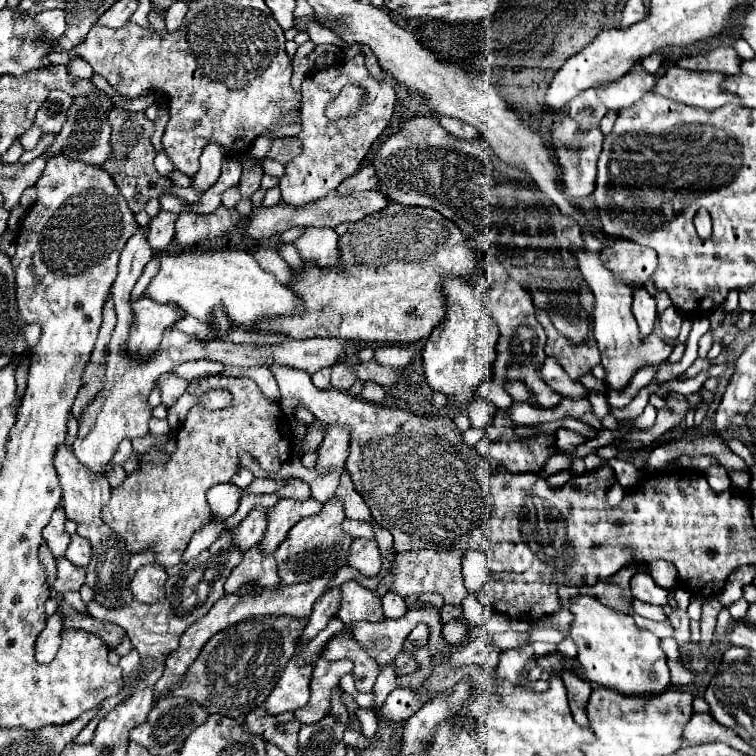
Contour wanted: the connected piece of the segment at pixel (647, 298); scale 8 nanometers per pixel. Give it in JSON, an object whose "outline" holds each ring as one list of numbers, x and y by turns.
{"outline":[[644,286,634,288,634,304,632,312,638,320,640,334,648,336,654,330,654,318,656,318,656,300,646,292]]}

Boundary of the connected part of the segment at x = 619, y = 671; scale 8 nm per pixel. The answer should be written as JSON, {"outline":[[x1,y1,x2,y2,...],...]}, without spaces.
{"outline":[[576,596,570,598,570,612,574,614,570,636,578,646,578,662,584,668,584,676,598,686,622,692,622,694,662,694,670,686,670,672,666,666,666,654,658,646,658,638,644,628,638,628,634,618,622,612,616,612,604,604,600,604,594,596]]}

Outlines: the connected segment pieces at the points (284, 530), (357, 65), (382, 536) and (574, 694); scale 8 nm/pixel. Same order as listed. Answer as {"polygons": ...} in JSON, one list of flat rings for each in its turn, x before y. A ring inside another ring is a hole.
{"polygons":[[[308,498,306,502,296,502,296,500,278,500,276,506,268,508,268,528,262,536,260,552,272,554,288,536,290,528,312,514,318,514,322,508,320,502]],[[362,52,356,54,354,58,346,60,340,66,322,68,304,78,302,106,300,106,302,130,296,134,296,138,300,140,302,152,284,164,286,172,280,178,282,200,286,204,304,206,312,200,324,198,330,190,338,188,338,184,342,180,346,180,348,176,352,176,358,170,368,148,390,122,390,116,394,112,394,102,396,102,394,84,396,84,396,80,386,70,384,70,384,80,376,80,368,72,366,56],[346,84,356,84,364,90,364,104,360,106,360,110,356,110,356,114,346,116,344,120,338,120,338,122,328,120,324,116,324,108,340,94,340,90]],[[376,526,376,532,374,532,374,538,378,540,378,546,380,546,380,552,382,554,390,554,394,550,392,546,392,534,380,526]],[[564,670,564,672,562,672,562,680,564,680,564,686,566,686,566,690,568,690,568,702,570,702,570,710,572,710,572,716,574,716,574,720,576,720,576,724,588,728,586,704,588,704,588,696,592,694,590,682,578,678,578,676,572,674,570,670]]]}

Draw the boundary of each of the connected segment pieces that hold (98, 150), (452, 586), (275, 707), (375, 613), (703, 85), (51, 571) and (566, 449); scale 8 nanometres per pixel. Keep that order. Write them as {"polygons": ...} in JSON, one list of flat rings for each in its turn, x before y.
{"polygons":[[[96,90,96,96,76,96,72,102,72,108,68,110,68,122,64,122,64,128,54,134,54,144,50,144,44,150,44,156,50,154,64,154,70,160,80,160,86,164,104,164,108,156,112,156,110,148,110,124,108,124,108,112,114,108,112,96,108,96,102,90]],[[420,550,420,552,404,552,396,554,392,560,392,584,388,592,400,594,400,596,412,596,416,592,436,592,444,598,444,604,450,606,460,606,462,600,468,596,468,590,464,586,464,576,462,576,462,552,436,552,436,550]],[[292,658,286,664,286,670,280,676,278,684,274,686,272,694,268,696,266,710,270,714,282,714,304,708,310,696,310,688,308,688,310,680,312,680,312,666,310,664,298,666,296,658]],[[348,580,340,586,340,608,336,612,344,624,362,620,384,620,382,596,376,590,360,586,356,580]],[[674,66,658,78,654,92,662,94,664,98,704,110,714,110,730,102,738,104,740,100,736,100,736,96,728,96,728,92,720,88,722,82,724,74,720,72,694,72]],[[40,544,40,552,38,552,38,556,40,556,40,562,44,564,44,572,46,572,46,584,48,584,48,588,50,588,50,598,56,598,56,596,60,596,54,588,52,588,52,582,54,582,54,578,56,578,56,558,52,556,52,550,48,548,48,544]],[[560,427,555,435,559,454,564,456,572,455,575,448,587,440,586,437,567,427]]]}

